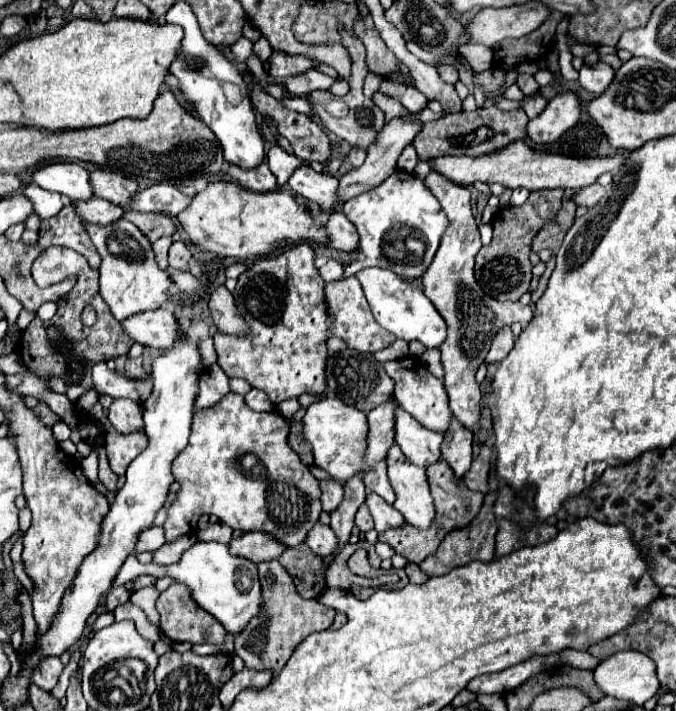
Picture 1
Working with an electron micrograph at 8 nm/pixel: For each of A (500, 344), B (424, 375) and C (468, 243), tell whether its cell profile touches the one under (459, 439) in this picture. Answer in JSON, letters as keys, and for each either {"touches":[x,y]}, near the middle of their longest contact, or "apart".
{"A":"apart","B":{"touches":[448,424]},"C":{"touches":[462,423]}}

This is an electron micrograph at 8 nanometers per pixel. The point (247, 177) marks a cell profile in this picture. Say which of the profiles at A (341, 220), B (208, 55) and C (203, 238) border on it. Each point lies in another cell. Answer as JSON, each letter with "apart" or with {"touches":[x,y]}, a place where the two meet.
{"A":"apart","B":{"touches":[245,169]},"C":{"touches":[252,190]}}

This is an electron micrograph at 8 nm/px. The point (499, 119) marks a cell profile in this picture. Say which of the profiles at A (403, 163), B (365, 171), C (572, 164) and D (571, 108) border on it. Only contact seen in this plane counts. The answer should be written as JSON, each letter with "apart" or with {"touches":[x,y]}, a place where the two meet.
{"A":{"touches":[416,151]},"B":{"touches":[417,133]},"C":{"touches":[475,156]},"D":{"touches":[526,129]}}

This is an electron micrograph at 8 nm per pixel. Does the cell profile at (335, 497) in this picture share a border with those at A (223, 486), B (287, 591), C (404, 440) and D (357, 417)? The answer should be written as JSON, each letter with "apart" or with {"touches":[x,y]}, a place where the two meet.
{"A":{"touches":[320,494]},"B":"apart","C":"apart","D":{"touches":[337,479]}}

